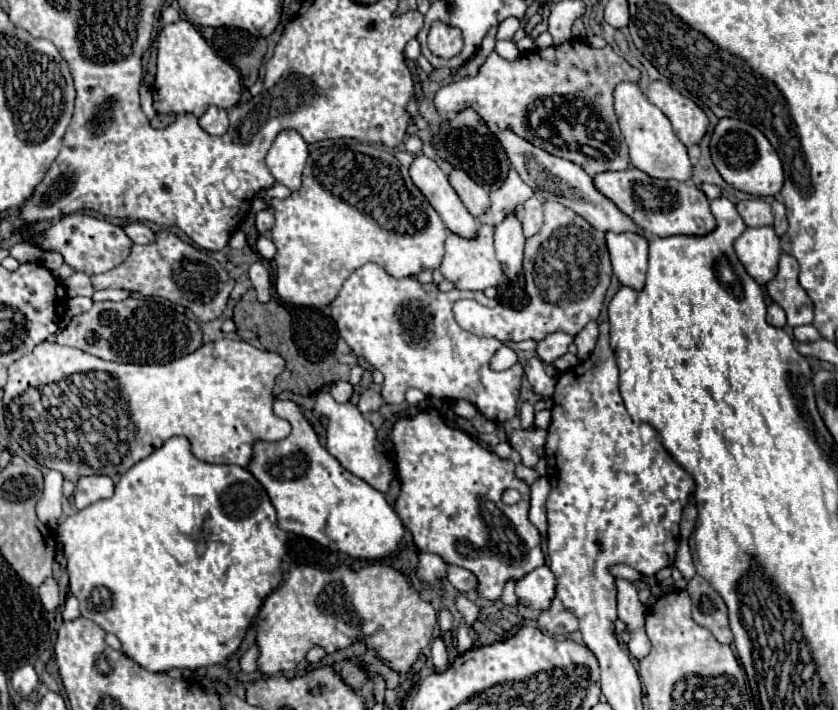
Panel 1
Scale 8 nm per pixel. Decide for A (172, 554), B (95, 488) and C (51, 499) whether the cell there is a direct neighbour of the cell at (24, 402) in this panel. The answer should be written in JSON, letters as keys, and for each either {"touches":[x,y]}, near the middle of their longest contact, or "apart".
{"A":{"touches":[191,452]},"B":{"touches":[96,474]},"C":{"touches":[59,472]}}

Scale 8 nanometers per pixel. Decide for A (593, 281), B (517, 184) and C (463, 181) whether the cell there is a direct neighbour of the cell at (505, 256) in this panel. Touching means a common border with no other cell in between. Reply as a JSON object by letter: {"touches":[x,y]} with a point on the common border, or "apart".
{"A":{"touches":[522,255]},"B":{"touches":[504,218]},"C":"apart"}

